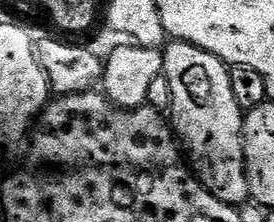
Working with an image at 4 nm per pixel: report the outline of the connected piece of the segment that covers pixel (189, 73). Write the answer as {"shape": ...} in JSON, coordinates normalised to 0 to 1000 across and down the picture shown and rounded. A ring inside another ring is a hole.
{"shape":[[[646,180],[609,216],[609,360],[613,342],[617,396],[631,410],[631,468],[646,482],[642,590],[668,631],[675,608],[672,644],[690,644],[763,734],[763,775],[781,811],[774,824],[810,887],[850,910],[901,896],[909,793],[916,811],[894,622],[901,505],[880,491],[880,450],[865,437],[850,342],[818,261],[690,180]]]}

